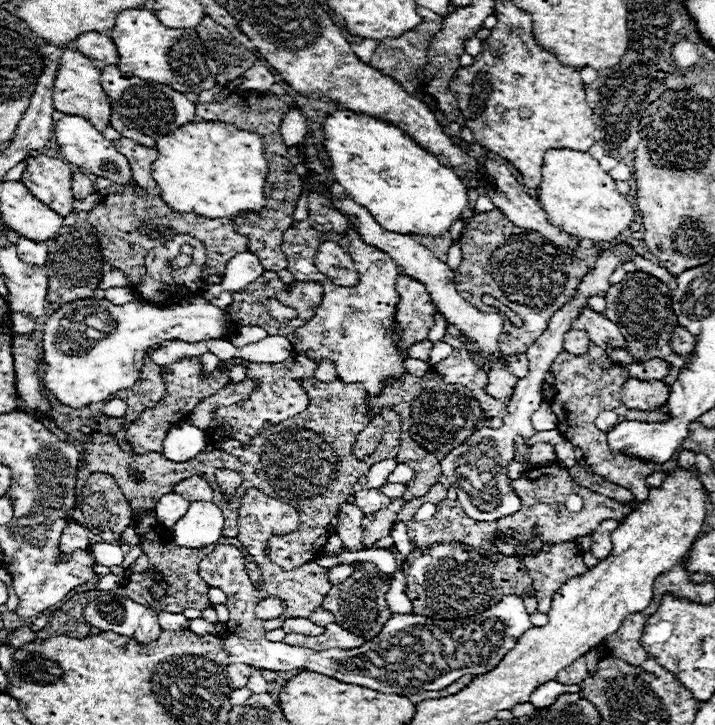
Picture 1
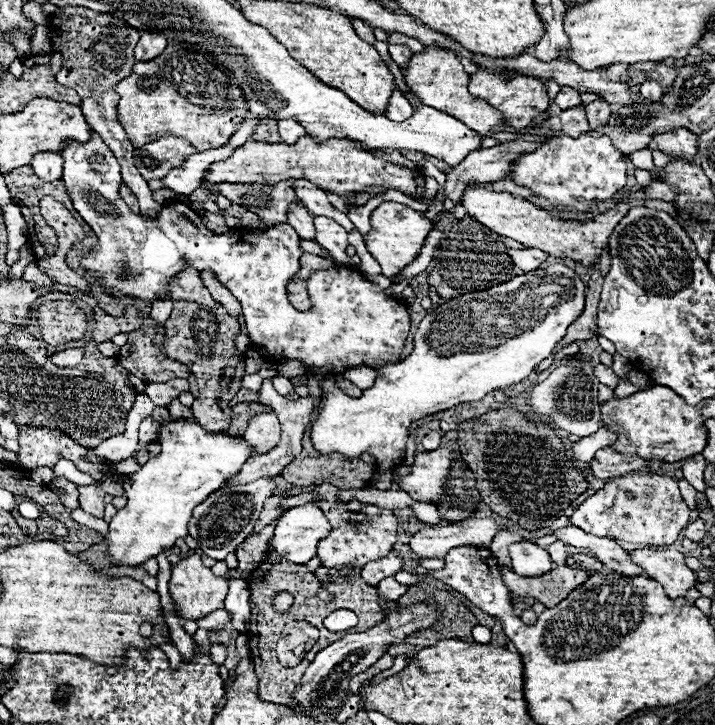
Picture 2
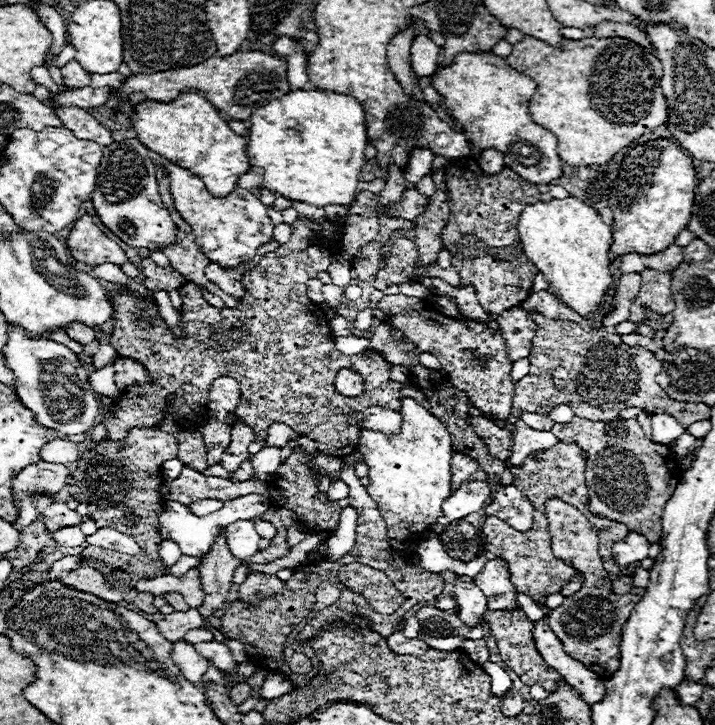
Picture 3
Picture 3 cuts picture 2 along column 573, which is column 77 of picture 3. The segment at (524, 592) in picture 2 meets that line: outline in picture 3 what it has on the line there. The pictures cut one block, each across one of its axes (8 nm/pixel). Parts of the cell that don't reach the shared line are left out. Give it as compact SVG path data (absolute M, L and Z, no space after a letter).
M82 564L80 568L68 572L66 576L60 578L60 582L64 582L64 586L70 586L78 592L94 594L94 596L98 596L102 600L108 600L108 602L124 600L122 592L116 590L96 568L92 568L88 564Z

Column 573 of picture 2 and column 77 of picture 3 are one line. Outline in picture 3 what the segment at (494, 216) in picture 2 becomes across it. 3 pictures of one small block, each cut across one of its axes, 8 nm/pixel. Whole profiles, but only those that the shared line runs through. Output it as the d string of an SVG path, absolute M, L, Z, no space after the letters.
M84 214L74 222L72 232L66 238L66 246L72 254L72 258L86 262L90 266L102 264L102 262L114 262L124 264L128 258L124 250L112 242L94 222L92 216Z

